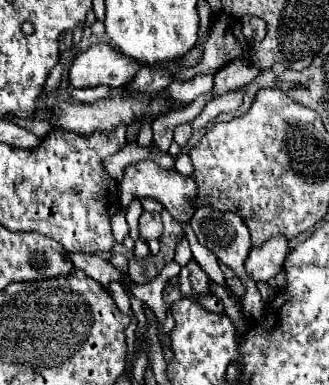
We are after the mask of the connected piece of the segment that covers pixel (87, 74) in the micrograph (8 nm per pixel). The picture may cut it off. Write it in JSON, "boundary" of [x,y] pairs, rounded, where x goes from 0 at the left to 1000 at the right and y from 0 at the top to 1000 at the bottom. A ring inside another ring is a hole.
{"boundary":[[[289,112],[240,138],[210,174],[210,216],[222,226],[331,221],[343,231],[386,226],[422,164],[368,143],[331,112]]]}

